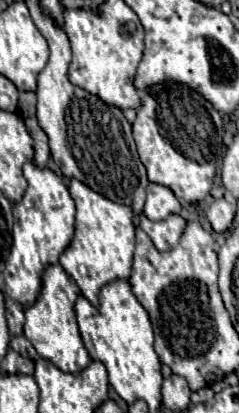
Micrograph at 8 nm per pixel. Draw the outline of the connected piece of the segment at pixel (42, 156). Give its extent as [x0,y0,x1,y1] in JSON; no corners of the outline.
[24,116,50,166]

